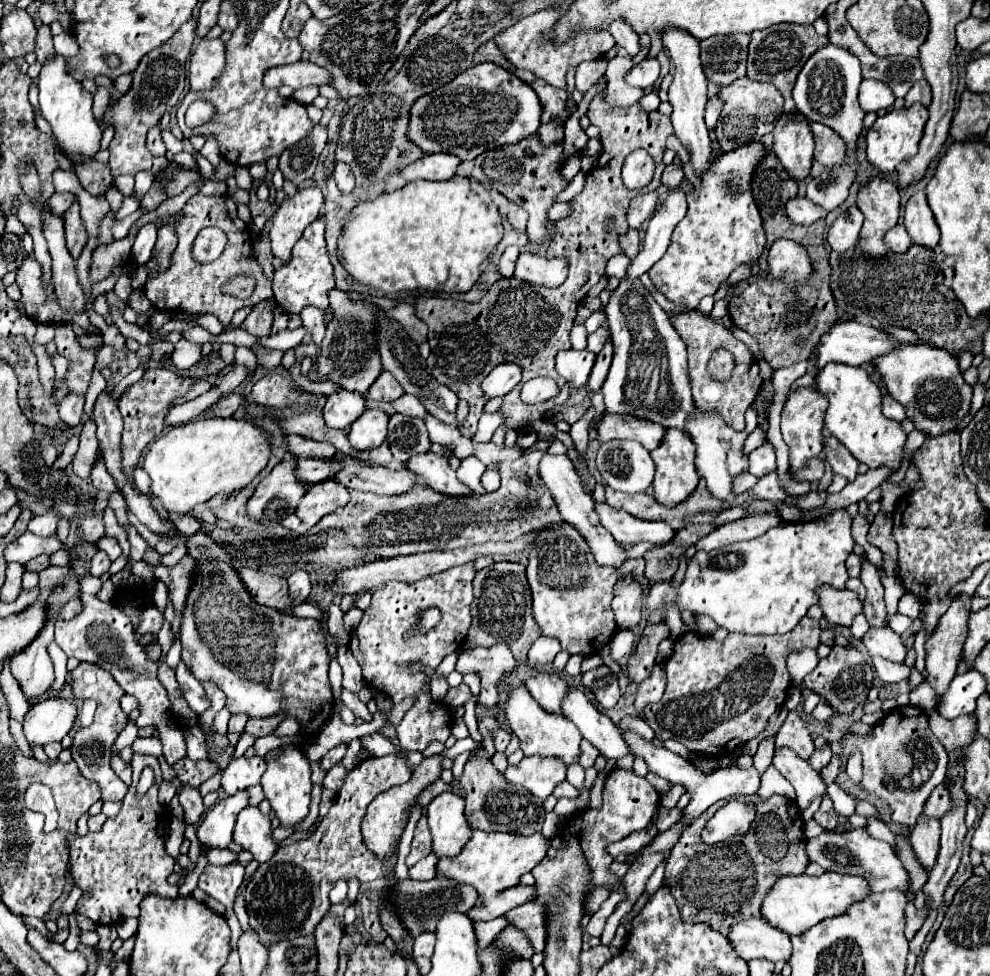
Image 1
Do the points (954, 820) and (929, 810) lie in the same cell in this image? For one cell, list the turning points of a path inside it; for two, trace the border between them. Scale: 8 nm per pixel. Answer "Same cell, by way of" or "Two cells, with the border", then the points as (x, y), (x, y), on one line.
Two cells, with the border (940, 819), (944, 814), (947, 814), (947, 811), (949, 811), (949, 809), (951, 809), (951, 800), (947, 795), (947, 786), (943, 783)

